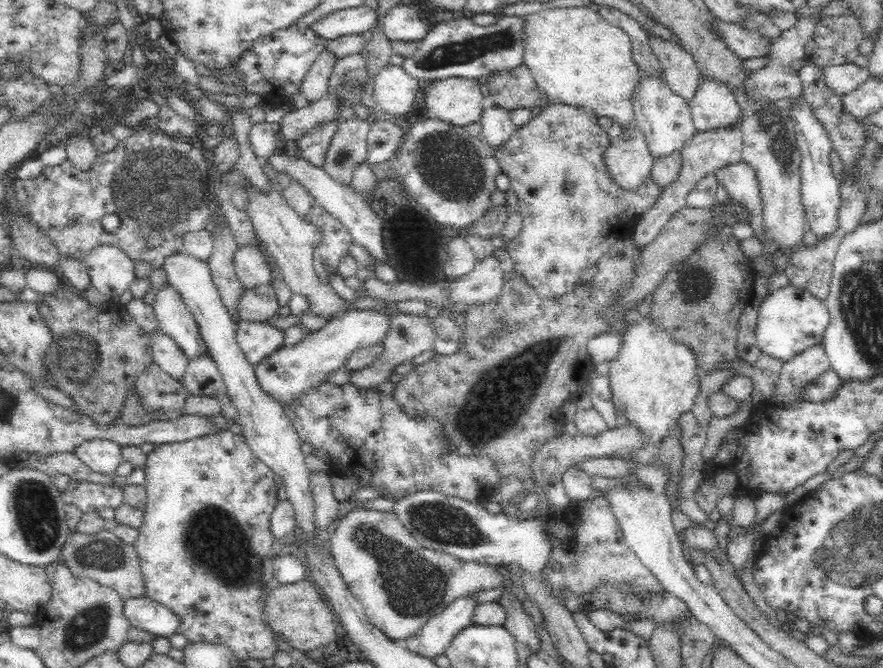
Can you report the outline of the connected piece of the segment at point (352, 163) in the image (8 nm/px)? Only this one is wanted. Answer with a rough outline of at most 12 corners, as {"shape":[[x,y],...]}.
{"shape":[[359,117],[341,120],[321,168],[350,186],[366,164],[369,128]]}

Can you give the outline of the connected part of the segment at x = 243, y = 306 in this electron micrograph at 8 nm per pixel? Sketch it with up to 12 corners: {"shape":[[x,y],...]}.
{"shape":[[268,283],[246,288],[238,318],[267,322],[277,315],[278,299]]}

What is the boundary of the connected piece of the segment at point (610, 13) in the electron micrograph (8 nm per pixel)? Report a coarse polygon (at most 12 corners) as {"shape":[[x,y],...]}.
{"shape":[[597,5],[610,24],[626,32],[632,57],[642,75],[663,76],[636,19],[612,6]]}

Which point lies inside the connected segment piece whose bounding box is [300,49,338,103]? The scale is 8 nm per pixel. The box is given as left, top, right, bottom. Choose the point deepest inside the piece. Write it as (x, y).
(315, 85)

